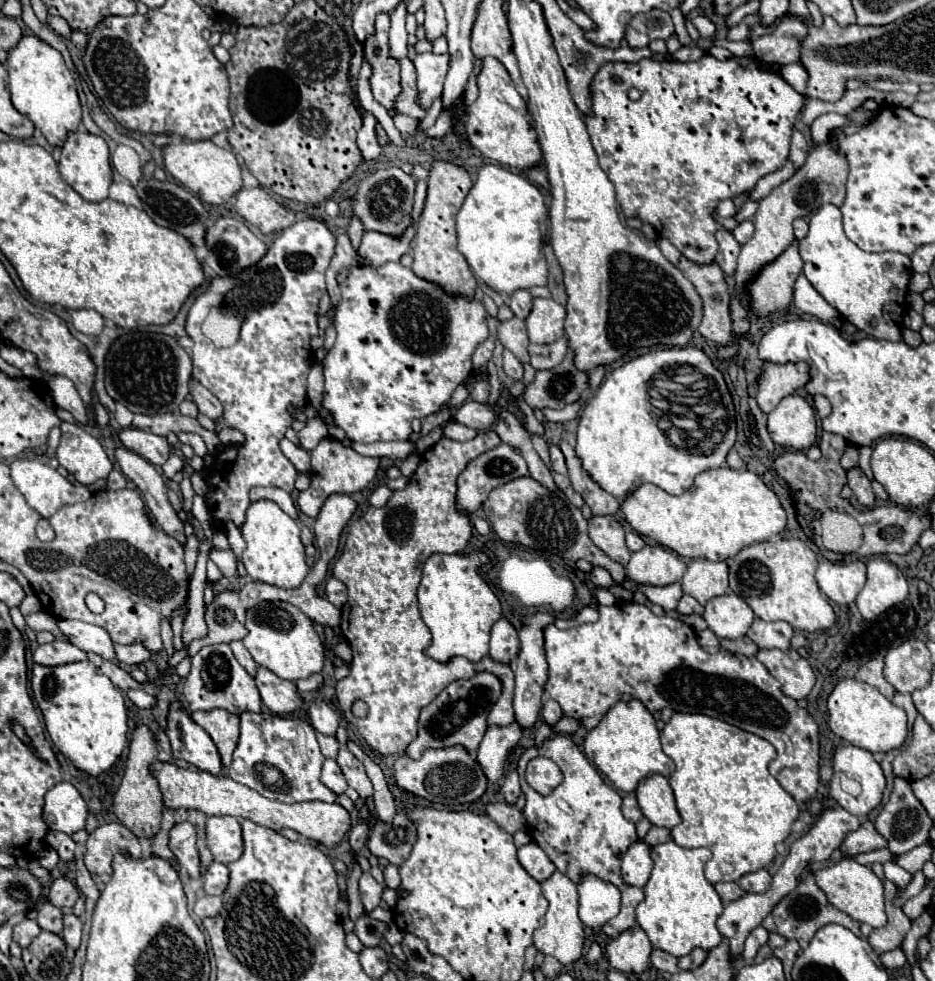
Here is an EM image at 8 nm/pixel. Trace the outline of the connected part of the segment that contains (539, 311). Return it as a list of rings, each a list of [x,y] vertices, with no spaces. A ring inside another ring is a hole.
[[[534,299],[532,311],[526,317],[528,337],[532,343],[554,343],[564,335],[566,309],[554,299]]]

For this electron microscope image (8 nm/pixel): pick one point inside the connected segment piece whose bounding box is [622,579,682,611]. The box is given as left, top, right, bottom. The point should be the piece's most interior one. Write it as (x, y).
(668, 596)

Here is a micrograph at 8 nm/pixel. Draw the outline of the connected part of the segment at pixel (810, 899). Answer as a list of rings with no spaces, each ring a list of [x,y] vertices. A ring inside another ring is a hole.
[[[822,863],[814,865],[814,867],[808,871],[806,879],[804,879],[802,883],[798,883],[798,887],[796,887],[790,895],[786,895],[786,897],[772,909],[772,913],[762,921],[762,927],[766,927],[766,929],[772,931],[772,933],[778,933],[778,935],[782,935],[782,937],[786,937],[786,939],[796,939],[796,941],[800,941],[800,939],[810,941],[810,939],[814,937],[814,933],[816,933],[820,927],[828,925],[828,923],[844,925],[844,927],[848,927],[850,931],[854,931],[854,933],[858,935],[858,921],[850,919],[846,913],[842,913],[842,911],[838,911],[836,907],[832,907],[830,901],[826,899],[826,895],[822,893],[822,889],[816,885],[814,873],[816,873],[818,867],[822,867]]]

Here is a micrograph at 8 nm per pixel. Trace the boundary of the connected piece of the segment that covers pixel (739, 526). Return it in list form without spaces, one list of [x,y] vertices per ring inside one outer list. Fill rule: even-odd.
[[[718,467],[700,473],[694,479],[692,489],[680,497],[670,495],[652,483],[642,483],[622,501],[620,511],[624,513],[626,521],[636,533],[654,539],[658,545],[664,545],[682,557],[688,559],[706,557],[710,561],[722,561],[726,557],[734,557],[746,545],[752,545],[756,541],[766,541],[768,537],[778,535],[786,523],[786,513],[780,507],[778,497],[762,483],[762,479],[750,471],[744,469],[736,471],[730,467]]]

